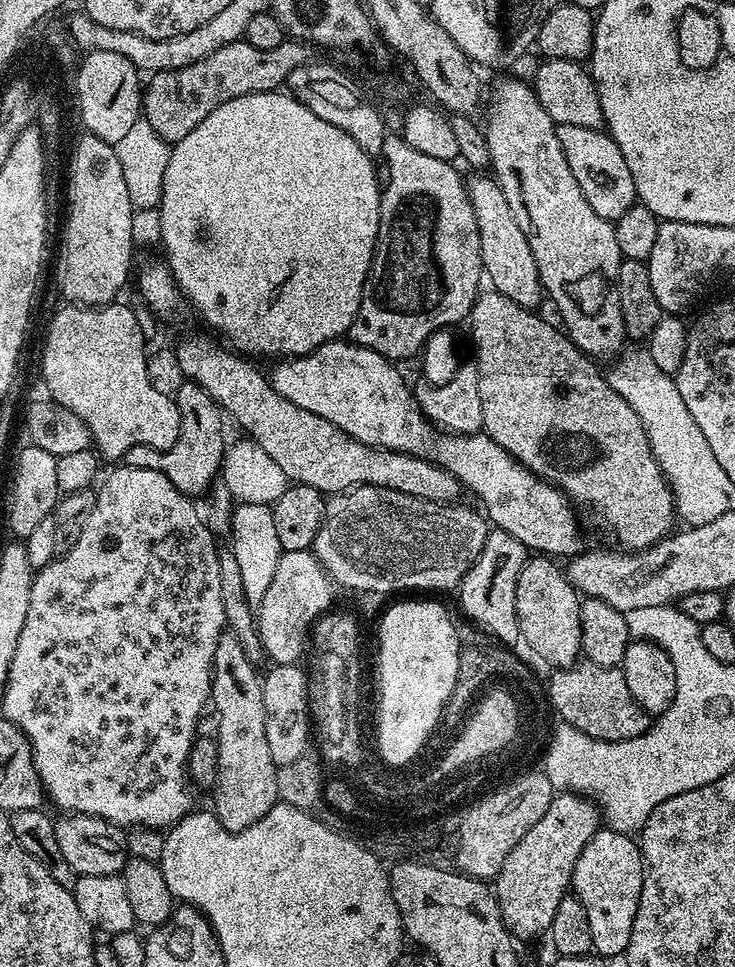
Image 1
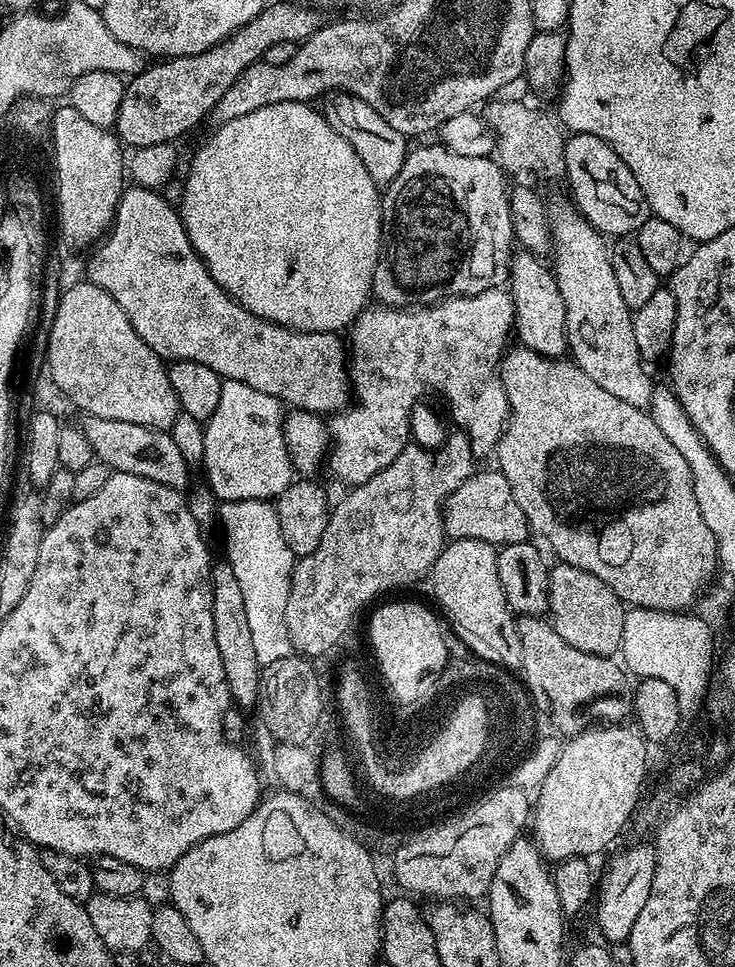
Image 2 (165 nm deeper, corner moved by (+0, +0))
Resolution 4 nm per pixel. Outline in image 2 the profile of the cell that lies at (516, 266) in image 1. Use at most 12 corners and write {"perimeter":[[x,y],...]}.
{"perimeter":[[517,251],[507,287],[519,343],[568,352],[566,306],[553,269]]}

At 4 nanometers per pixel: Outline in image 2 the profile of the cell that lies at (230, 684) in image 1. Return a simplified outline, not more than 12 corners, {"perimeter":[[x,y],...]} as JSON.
{"perimeter":[[212,566],[214,642],[228,695],[255,709],[262,665],[238,577]]}

